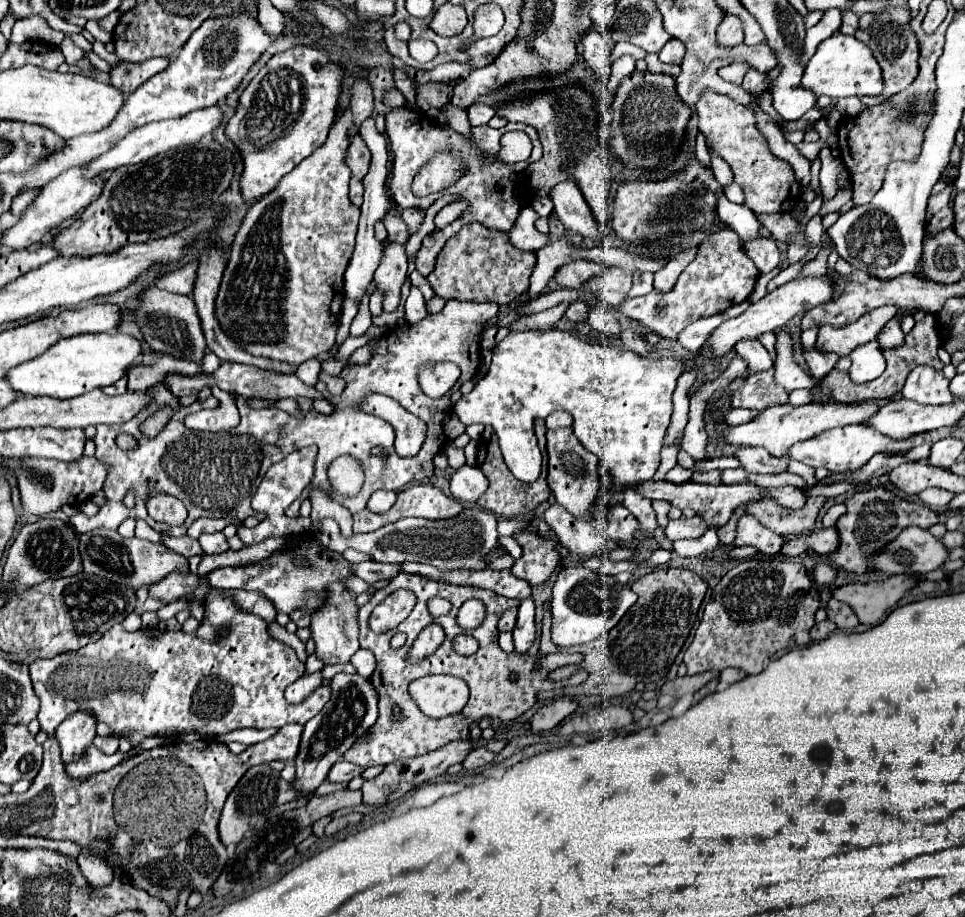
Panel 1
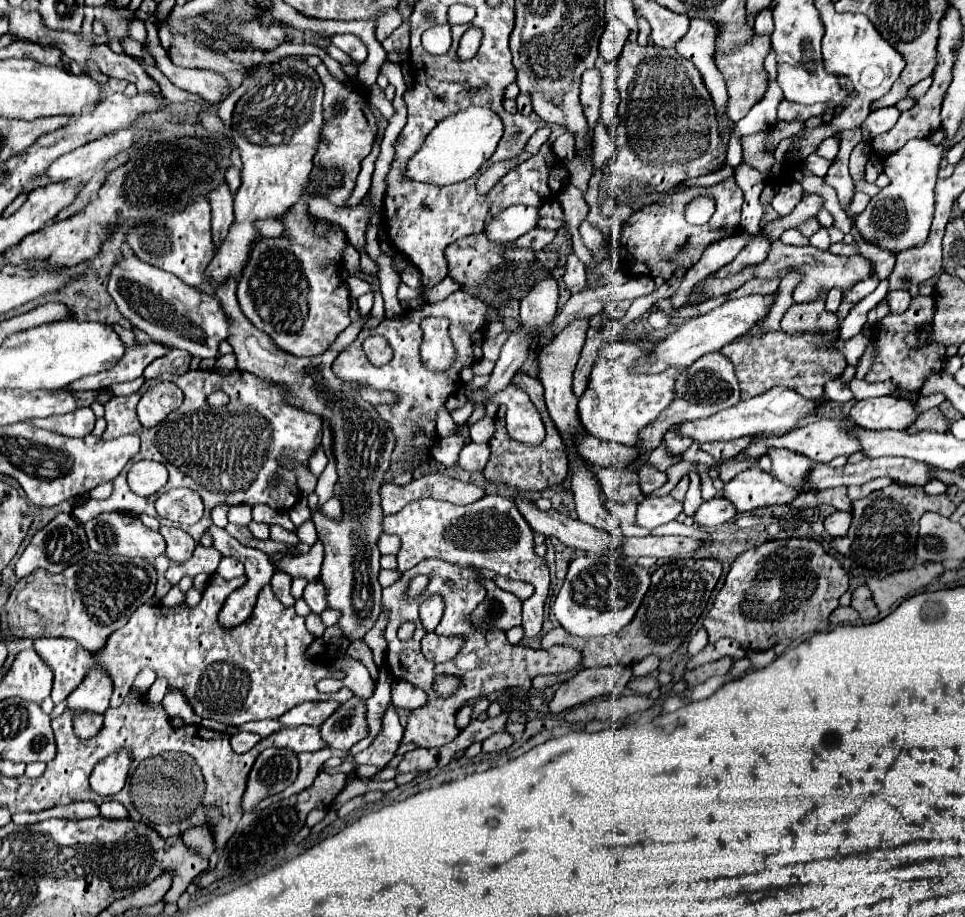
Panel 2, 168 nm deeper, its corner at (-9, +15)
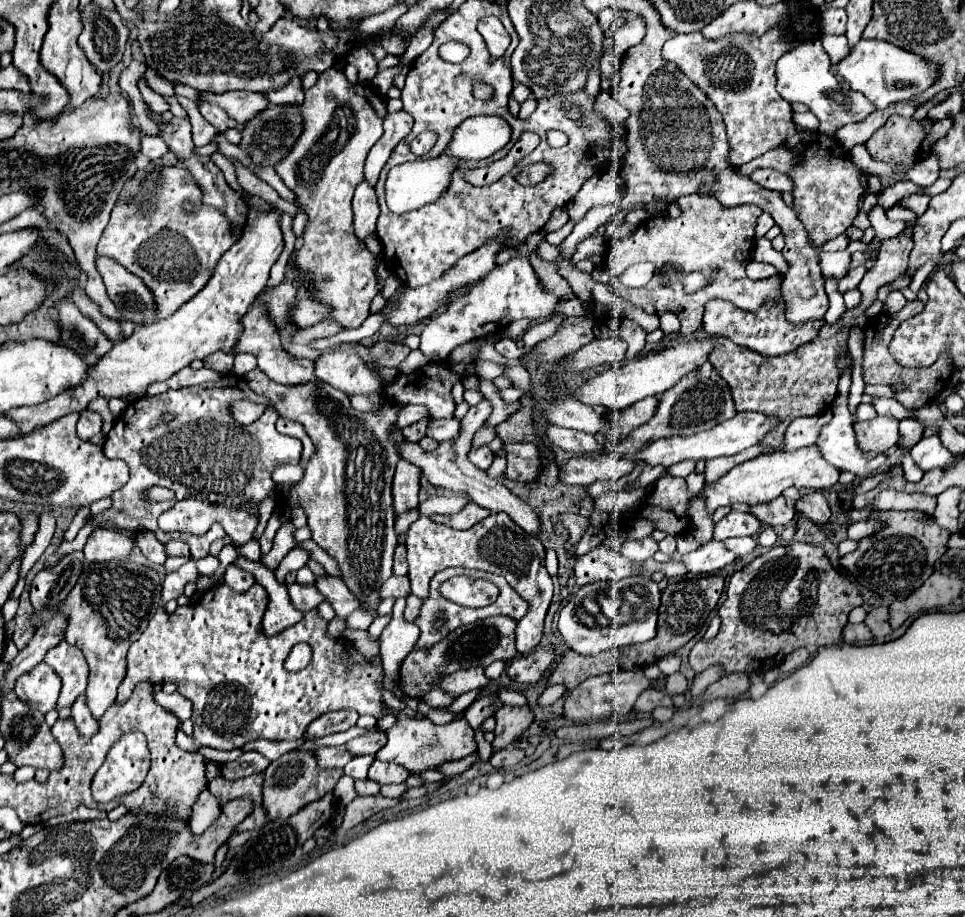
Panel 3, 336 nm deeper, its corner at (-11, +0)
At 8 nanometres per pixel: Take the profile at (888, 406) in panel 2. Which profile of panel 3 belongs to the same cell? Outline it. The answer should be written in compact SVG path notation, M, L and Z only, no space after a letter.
M877 416L869 422L857 422L855 424L855 440L861 452L869 458L875 458L877 454L883 454L887 448L895 446L897 442L897 430L899 422L895 418Z

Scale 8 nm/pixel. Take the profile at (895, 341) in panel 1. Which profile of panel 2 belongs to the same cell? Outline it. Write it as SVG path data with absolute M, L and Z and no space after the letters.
M895 291L895 293L891 293L891 297L887 297L887 303L889 303L889 309L893 315L901 315L907 311L907 307L911 303L911 295L909 295L909 291Z

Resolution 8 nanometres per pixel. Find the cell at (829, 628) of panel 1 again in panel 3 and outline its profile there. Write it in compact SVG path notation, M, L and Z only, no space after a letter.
M847 624L843 630L843 640L847 644L867 644L873 640L873 634L865 624Z

